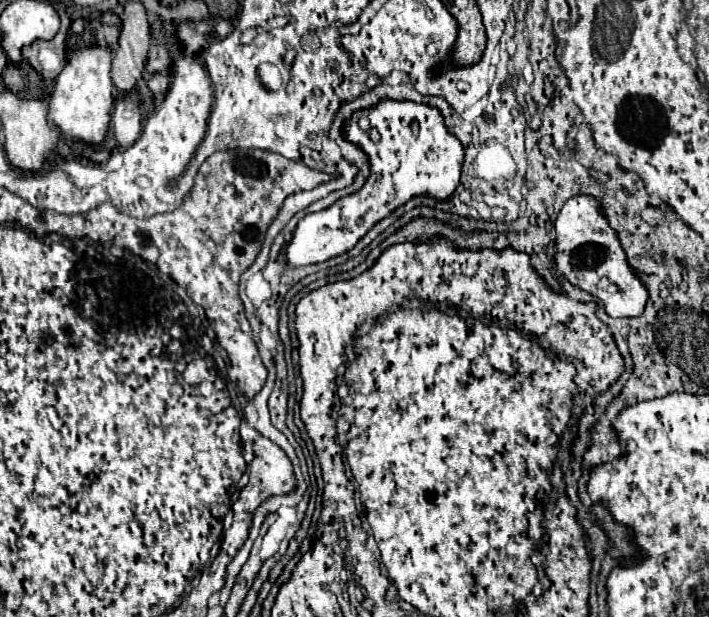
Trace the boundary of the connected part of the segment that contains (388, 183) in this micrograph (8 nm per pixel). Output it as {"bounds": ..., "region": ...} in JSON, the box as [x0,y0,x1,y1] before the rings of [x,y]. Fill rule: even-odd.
{"bounds":[287,99,463,265],"region":[[[383,99],[375,107],[357,113],[357,117],[361,115],[365,115],[371,125],[377,127],[381,141],[373,143],[371,139],[367,139],[367,133],[359,129],[359,119],[347,121],[345,139],[357,143],[369,155],[371,175],[361,191],[335,201],[331,207],[319,213],[309,213],[297,223],[293,239],[287,245],[289,265],[313,265],[343,255],[353,249],[375,223],[389,217],[399,205],[405,205],[417,195],[447,201],[453,197],[459,185],[463,147],[445,129],[443,117],[437,109],[413,101]]]}

